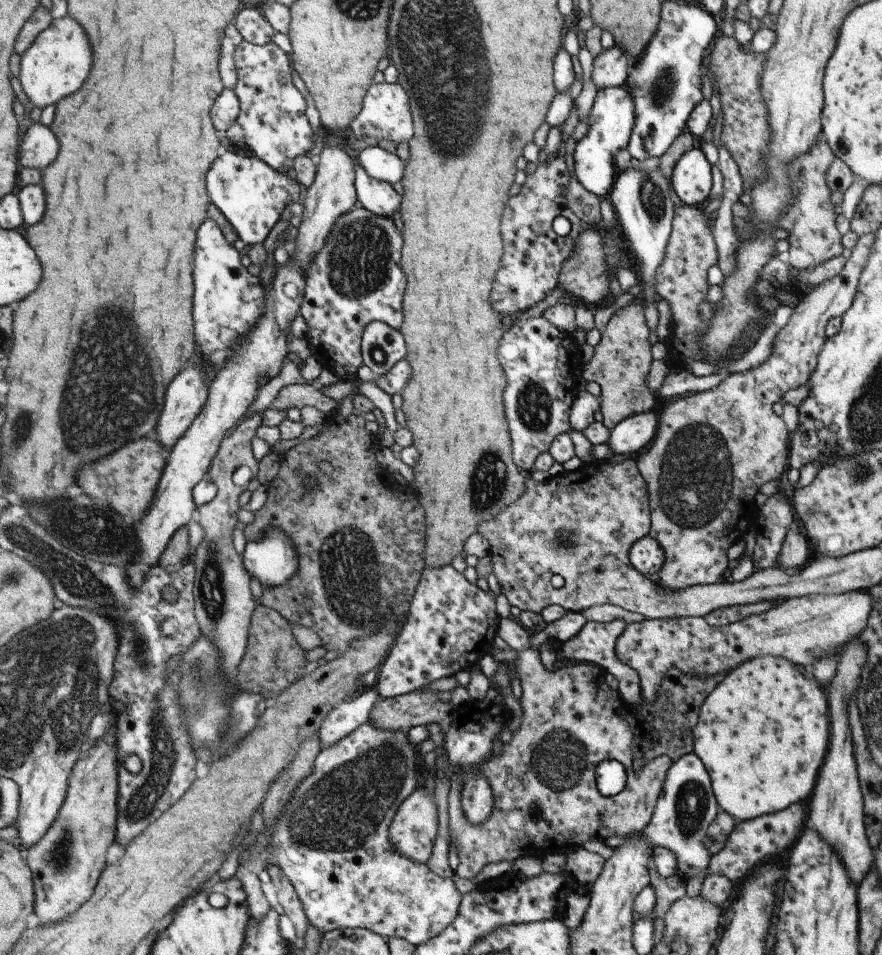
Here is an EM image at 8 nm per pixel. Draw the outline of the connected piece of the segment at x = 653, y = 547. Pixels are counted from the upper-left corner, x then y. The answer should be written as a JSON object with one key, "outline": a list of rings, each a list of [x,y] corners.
{"outline":[[[648,535],[637,540],[628,551],[629,563],[641,575],[659,573],[664,553],[659,544]]]}

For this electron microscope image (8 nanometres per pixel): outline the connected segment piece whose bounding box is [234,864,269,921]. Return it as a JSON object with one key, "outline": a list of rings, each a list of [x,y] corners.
{"outline":[[[239,864],[234,878],[242,885],[248,916],[258,921],[265,915],[265,912],[269,908],[267,900],[261,891],[258,876]]]}

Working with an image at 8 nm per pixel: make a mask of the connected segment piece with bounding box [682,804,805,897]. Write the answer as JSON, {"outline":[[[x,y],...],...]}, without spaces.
{"outline":[[[791,804],[789,808],[775,812],[775,814],[765,814],[765,816],[759,816],[755,820],[737,821],[725,840],[724,846],[719,852],[711,856],[705,873],[702,876],[682,880],[685,885],[685,896],[697,897],[705,876],[717,874],[727,878],[730,882],[735,882],[747,876],[753,866],[758,866],[763,858],[767,858],[767,856],[775,858],[775,854],[779,850],[791,848],[795,836],[799,836],[797,832],[804,830],[801,826],[803,816],[805,816],[803,808],[799,804]]]}

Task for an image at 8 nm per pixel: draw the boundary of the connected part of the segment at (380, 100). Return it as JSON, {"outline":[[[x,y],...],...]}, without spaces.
{"outline":[[[398,83],[371,84],[361,102],[359,114],[351,120],[349,126],[351,138],[364,136],[379,140],[389,140],[395,144],[408,142],[413,135],[412,120],[409,109],[409,100],[405,90]]]}

